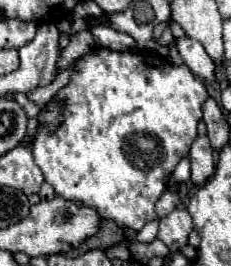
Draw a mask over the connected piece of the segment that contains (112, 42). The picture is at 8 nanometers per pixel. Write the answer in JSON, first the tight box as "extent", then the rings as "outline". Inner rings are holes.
{"extent":[91,24,135,50],"outline":[[[97,24],[97,26],[91,26],[91,34],[95,38],[97,44],[109,48],[109,50],[133,50],[135,48],[135,40],[129,36],[129,34],[123,34],[123,32],[115,32],[111,26],[107,24]]]}

